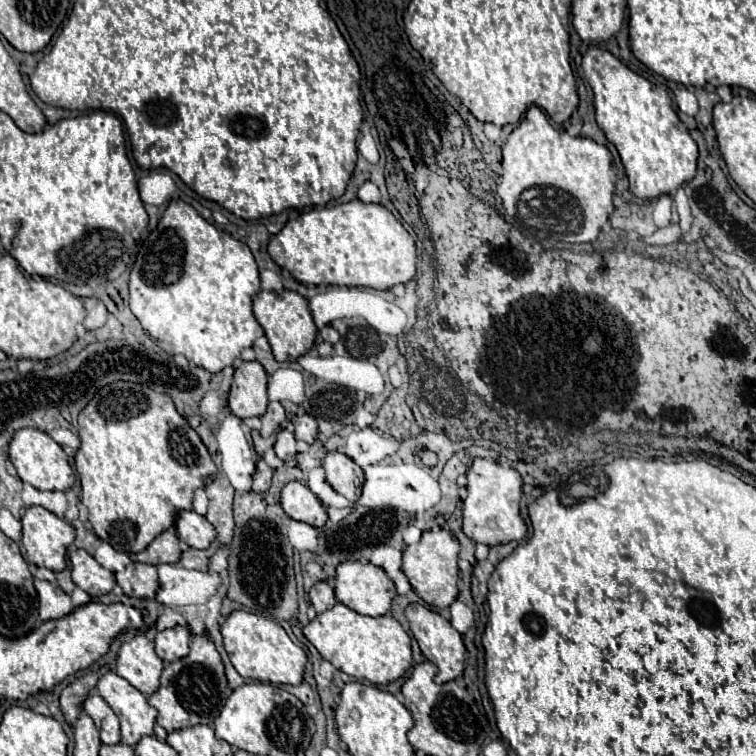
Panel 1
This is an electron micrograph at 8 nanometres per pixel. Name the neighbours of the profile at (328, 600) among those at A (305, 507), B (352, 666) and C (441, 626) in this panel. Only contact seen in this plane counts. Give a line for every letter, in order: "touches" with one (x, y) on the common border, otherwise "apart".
A: apart
B: touches (327, 609)
C: apart

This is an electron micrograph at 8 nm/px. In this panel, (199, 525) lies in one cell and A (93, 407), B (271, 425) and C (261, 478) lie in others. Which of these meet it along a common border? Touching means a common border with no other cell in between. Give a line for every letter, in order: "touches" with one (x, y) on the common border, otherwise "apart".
A: touches (178, 515)
B: apart
C: apart

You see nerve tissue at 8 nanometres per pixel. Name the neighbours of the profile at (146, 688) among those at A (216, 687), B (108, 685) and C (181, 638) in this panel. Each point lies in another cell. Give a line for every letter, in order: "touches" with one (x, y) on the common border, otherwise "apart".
A: touches (158, 681)
B: touches (129, 683)
C: touches (156, 652)

